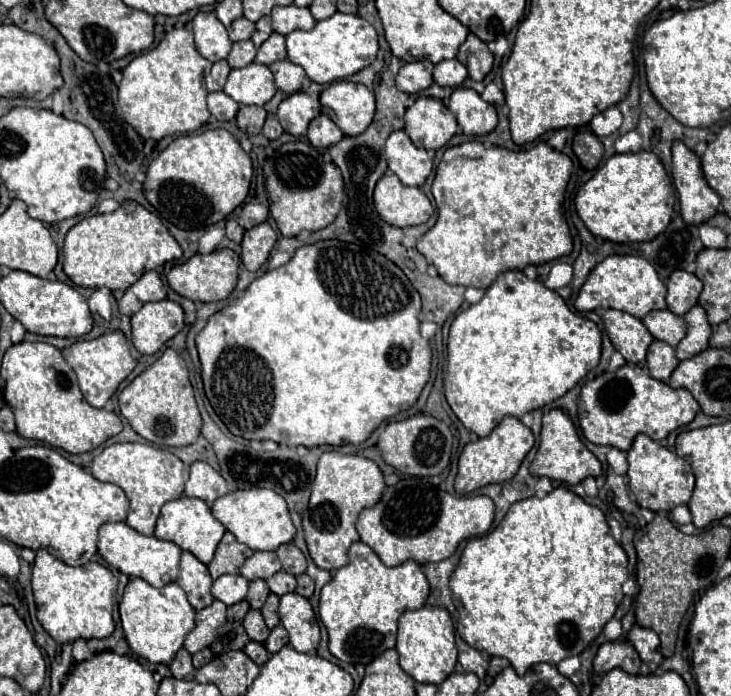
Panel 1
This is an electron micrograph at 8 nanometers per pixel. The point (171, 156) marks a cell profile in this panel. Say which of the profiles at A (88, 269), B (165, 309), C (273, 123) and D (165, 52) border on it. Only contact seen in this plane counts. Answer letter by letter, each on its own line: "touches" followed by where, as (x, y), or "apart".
A: touches (156, 213)
B: apart
C: apart
D: touches (184, 133)

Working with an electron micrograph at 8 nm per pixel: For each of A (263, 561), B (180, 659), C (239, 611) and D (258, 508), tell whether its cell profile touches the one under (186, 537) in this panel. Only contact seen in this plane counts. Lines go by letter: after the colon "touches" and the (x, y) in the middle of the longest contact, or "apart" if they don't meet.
A: apart
B: apart
C: apart
D: touches (216, 518)

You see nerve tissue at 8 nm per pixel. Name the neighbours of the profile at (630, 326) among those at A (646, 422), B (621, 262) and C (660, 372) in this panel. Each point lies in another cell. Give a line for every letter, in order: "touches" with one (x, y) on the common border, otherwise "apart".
A: touches (634, 363)
B: touches (624, 312)
C: touches (646, 350)

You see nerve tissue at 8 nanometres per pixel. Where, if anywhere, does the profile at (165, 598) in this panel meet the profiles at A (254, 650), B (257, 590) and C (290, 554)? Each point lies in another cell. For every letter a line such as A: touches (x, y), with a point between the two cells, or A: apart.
A: apart
B: apart
C: apart

